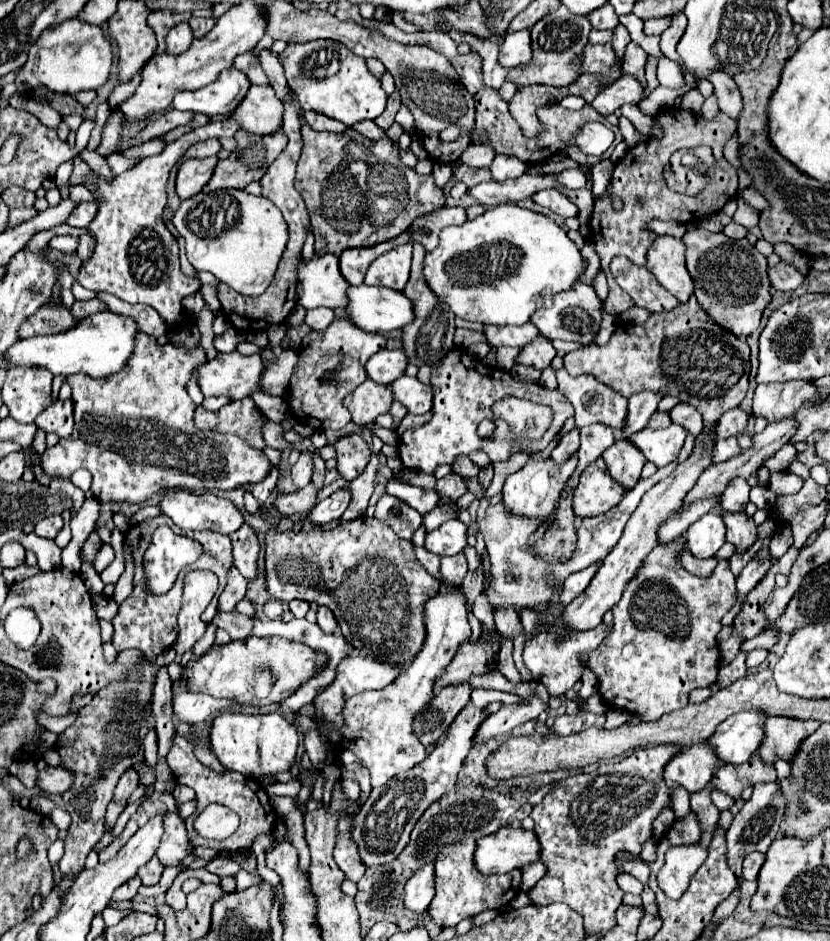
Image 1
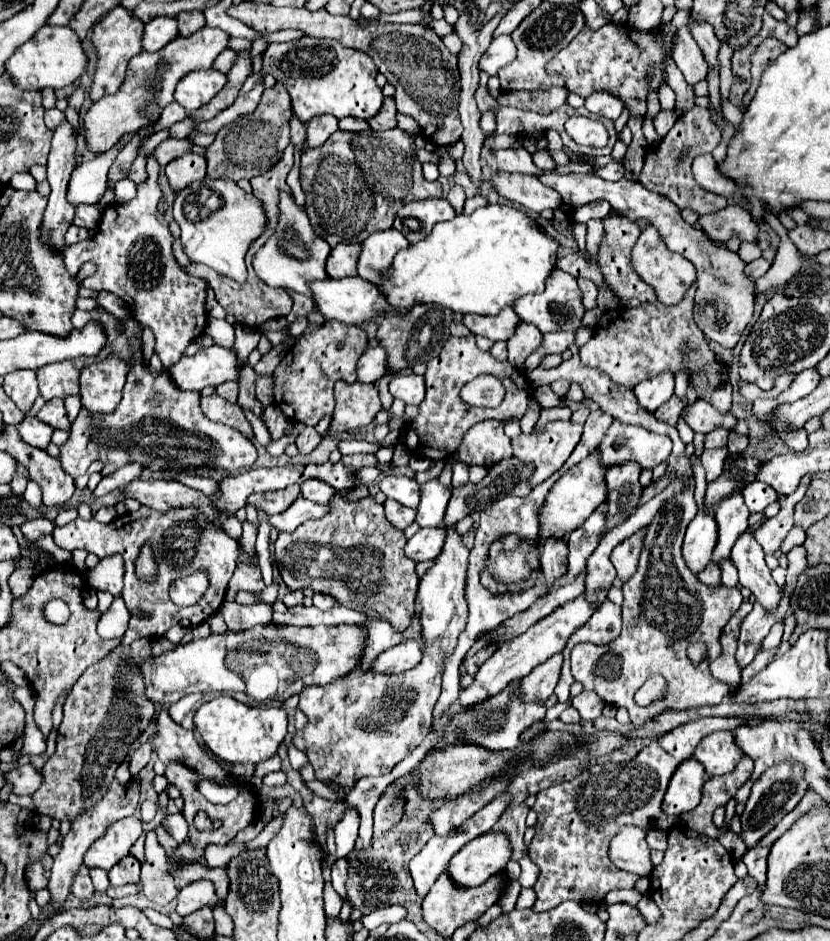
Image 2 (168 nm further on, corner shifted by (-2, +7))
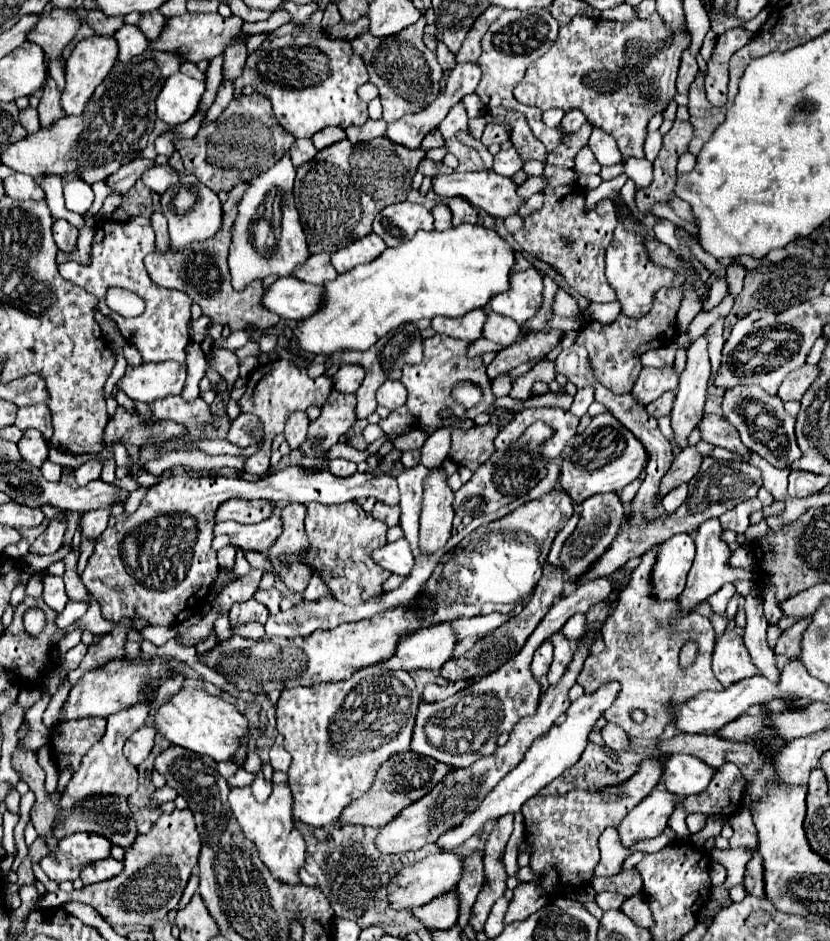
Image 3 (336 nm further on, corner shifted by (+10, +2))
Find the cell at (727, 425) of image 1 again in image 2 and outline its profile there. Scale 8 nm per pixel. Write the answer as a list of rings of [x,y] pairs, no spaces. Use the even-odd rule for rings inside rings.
[[[715,429],[709,435],[705,435],[705,449],[713,449],[713,447],[723,447],[727,445],[727,437],[729,437],[729,429]]]

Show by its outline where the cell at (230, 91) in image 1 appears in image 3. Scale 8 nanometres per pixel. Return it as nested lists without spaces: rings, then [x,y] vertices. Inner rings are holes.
[[[181,72],[169,76],[157,96],[157,118],[169,126],[187,122],[197,112],[203,92],[205,84],[199,80]]]

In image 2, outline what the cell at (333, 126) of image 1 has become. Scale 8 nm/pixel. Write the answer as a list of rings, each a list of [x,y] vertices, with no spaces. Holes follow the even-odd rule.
[[[319,115],[307,123],[309,147],[317,147],[327,141],[327,137],[339,129],[339,119],[333,115]]]

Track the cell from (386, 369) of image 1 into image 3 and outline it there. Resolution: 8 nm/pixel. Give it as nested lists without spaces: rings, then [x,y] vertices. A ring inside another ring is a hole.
[[[345,364],[333,374],[333,390],[341,394],[355,394],[361,386],[361,378],[365,376],[365,370],[355,364]]]

